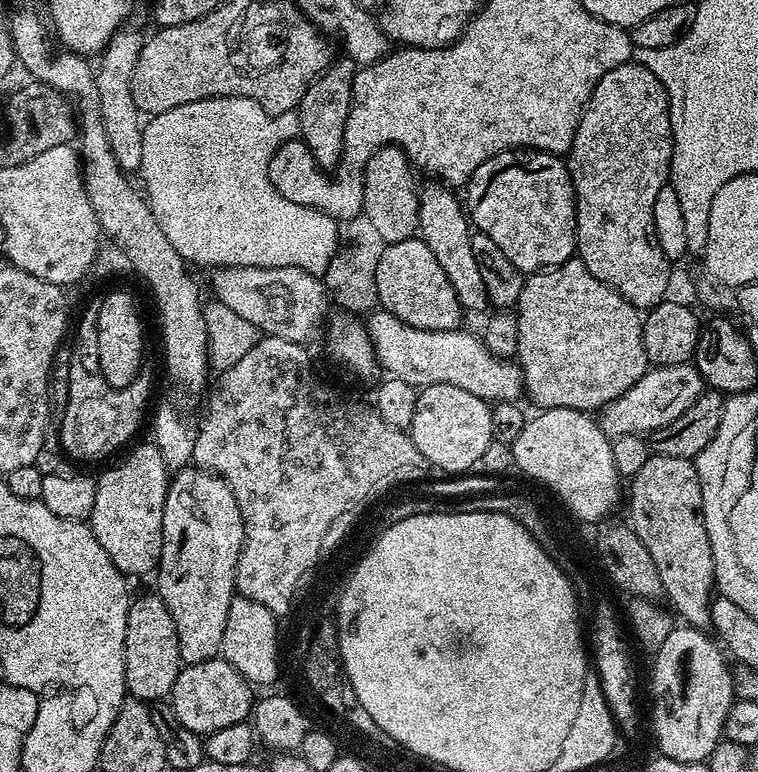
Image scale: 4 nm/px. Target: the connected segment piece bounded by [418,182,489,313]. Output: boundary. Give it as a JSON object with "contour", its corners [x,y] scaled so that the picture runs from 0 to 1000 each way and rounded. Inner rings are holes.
{"contour":[[[570,236],[553,245],[553,310],[559,312],[567,329],[578,334],[578,345],[583,345],[583,355],[594,360],[594,370],[599,370],[599,381],[604,381],[604,391],[613,405],[633,404],[645,398],[641,386],[641,370],[636,367],[636,355],[631,355],[631,339],[625,334],[620,310],[620,286],[615,278],[613,266],[608,255],[598,245],[584,237]]]}

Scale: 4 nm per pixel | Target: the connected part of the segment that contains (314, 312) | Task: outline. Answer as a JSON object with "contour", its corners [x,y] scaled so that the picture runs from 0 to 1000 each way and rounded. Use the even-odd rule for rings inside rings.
{"contour":[[[281,346],[278,352],[278,382],[319,412],[335,417],[346,433],[401,443],[425,409],[429,369],[397,347]]]}

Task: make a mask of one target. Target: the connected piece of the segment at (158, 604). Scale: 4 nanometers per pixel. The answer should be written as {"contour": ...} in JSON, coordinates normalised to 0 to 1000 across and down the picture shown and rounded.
{"contour":[[[211,771],[185,772],[173,778],[166,801],[164,833],[164,889],[170,903],[191,909],[215,907],[235,878],[240,856],[235,842],[235,816],[224,790]]]}

